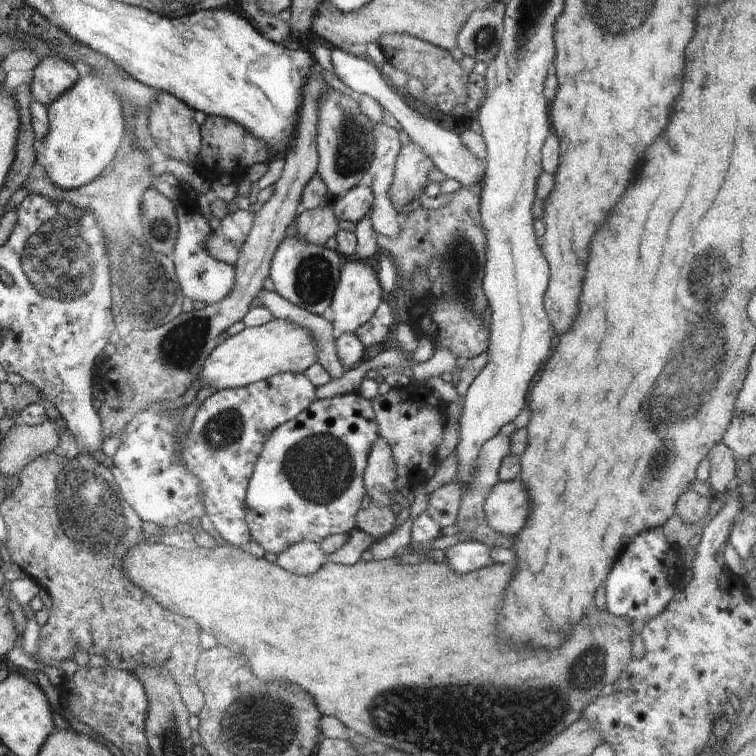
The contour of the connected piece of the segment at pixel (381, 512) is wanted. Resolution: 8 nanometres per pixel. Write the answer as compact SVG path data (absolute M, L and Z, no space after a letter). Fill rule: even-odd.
M370 503L356 514L356 527L380 541L398 527L398 522L389 506L376 506Z

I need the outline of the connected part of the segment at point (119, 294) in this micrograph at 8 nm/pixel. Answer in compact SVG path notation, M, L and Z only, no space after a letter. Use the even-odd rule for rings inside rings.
M136 152L130 158L116 159L112 170L104 176L100 175L98 180L93 180L87 186L82 186L76 190L64 190L54 185L50 180L44 178L29 178L24 182L23 187L31 194L40 194L50 198L55 203L68 202L70 206L80 210L86 210L94 214L98 228L104 234L104 247L109 261L109 274L111 275L111 296L112 305L118 308L118 315L123 321L129 321L134 329L150 330L161 324L174 320L182 313L181 301L183 292L175 273L173 259L161 254L154 254L147 245L143 226L140 218L140 196L146 188L150 187L155 174L148 174L149 154Z

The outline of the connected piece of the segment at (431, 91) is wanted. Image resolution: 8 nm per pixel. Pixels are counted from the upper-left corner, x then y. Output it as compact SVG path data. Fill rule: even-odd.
M384 34L379 40L387 62L408 74L409 78L418 78L424 84L426 102L431 108L448 113L457 105L466 104L468 98L469 73L462 68L460 61L454 59L451 52L442 47L424 42L410 34Z

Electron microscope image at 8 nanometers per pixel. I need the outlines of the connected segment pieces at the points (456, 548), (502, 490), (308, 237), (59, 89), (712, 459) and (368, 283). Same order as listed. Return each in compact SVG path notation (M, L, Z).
M480 541L459 542L446 550L445 562L454 572L468 574L494 564L490 556L491 550L492 547Z
M520 479L498 481L483 504L485 522L502 536L515 536L530 516L530 496Z
M334 199L318 206L316 209L305 209L296 220L298 238L324 246L329 238L341 227L334 214Z
M58 54L41 58L33 74L31 96L44 106L52 105L57 98L64 96L80 79L74 64Z
M723 442L712 447L707 456L708 462L710 462L708 481L711 484L711 490L726 493L730 480L735 476L736 456Z
M345 259L342 263L337 287L333 292L331 305L329 306L330 310L332 310L333 335L338 337L342 333L354 333L358 326L368 322L380 302L382 302L382 291L377 273L372 266L364 260Z

